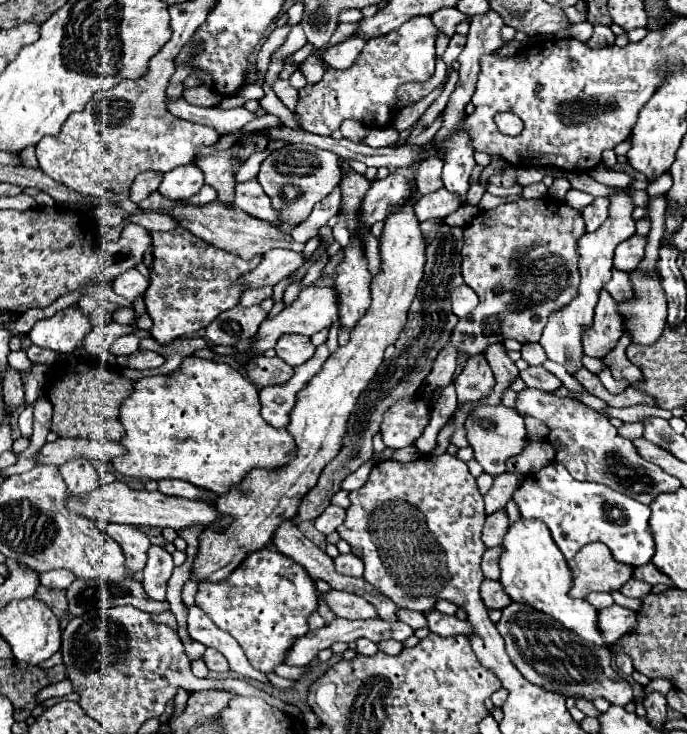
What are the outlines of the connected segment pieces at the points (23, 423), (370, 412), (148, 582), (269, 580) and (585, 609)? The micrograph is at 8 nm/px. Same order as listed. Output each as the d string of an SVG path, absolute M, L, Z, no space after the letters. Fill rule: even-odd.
M35 404L31 407L25 408L19 415L18 426L23 437L30 438L33 433L33 412Z
M443 224L439 228L437 236L429 242L425 276L423 276L423 280L417 288L417 296L409 308L407 328L403 330L401 338L395 342L395 348L397 348L395 356L391 360L385 360L379 366L375 380L371 380L367 392L363 392L363 396L359 396L359 400L355 404L355 412L351 414L351 418L347 422L347 436L343 440L343 448L335 456L335 460L331 460L331 464L327 464L323 468L317 486L303 498L299 512L293 518L295 524L301 520L317 518L319 514L323 514L323 510L329 506L329 498L341 488L341 480L347 474L355 472L361 464L365 464L373 456L371 438L379 432L383 412L387 412L387 408L391 404L395 404L399 400L409 400L415 396L421 382L431 372L435 358L439 356L443 346L447 346L451 332L459 320L451 310L451 290L463 284L461 248L463 248L463 228L461 226Z
M151 546L147 552L147 564L141 572L141 582L145 592L153 600L165 600L165 590L167 590L167 580L173 572L175 564L171 554L163 546Z
M275 548L251 552L225 580L199 584L195 596L199 608L225 632L229 632L243 648L251 666L271 672L283 662L285 650L307 628L307 616L317 608L317 588L307 570Z
M519 520L509 526L507 536L503 538L503 556L501 556L501 584L505 592L515 602L531 604L533 608L553 616L561 622L567 630L575 632L583 640L599 646L609 648L603 638L601 628L597 626L597 608L593 608L587 600L575 600L569 596L573 586L573 570L569 568L565 556L559 552L557 544L553 542L547 526L539 520Z

